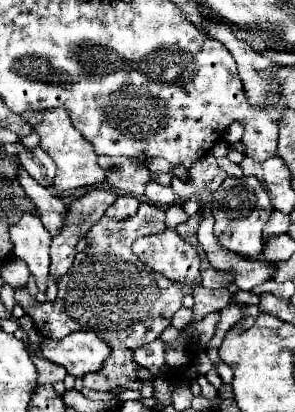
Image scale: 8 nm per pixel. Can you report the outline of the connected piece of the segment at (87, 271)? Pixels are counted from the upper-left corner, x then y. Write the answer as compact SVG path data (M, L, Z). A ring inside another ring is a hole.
M142 202L138 212L128 220L102 216L86 234L88 246L76 254L70 270L58 280L58 298L54 302L38 304L26 288L16 290L16 302L32 316L40 336L62 340L76 330L90 330L112 348L104 368L98 374L86 374L84 386L90 390L108 392L108 388L112 390L136 380L138 364L132 360L132 352L156 340L170 326L174 312L182 308L182 298L192 294L190 286L172 282L154 270L148 270L148 266L132 254L132 242L138 236L166 230L164 220L164 210L148 202ZM102 378L106 378L106 382L102 382Z

